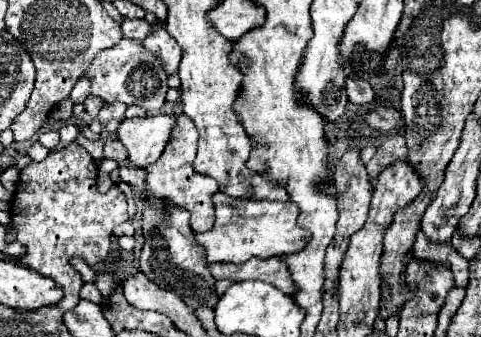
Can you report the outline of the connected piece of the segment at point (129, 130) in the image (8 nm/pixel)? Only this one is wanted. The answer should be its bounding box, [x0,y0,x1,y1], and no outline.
[117,114,177,168]

